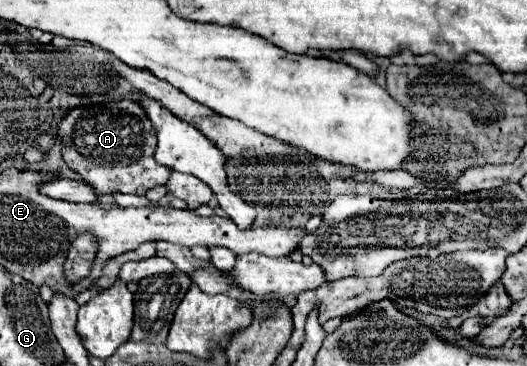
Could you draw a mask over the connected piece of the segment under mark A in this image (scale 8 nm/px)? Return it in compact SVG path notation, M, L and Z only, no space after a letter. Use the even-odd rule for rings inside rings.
M109 101L107 109L95 109L95 115L91 115L91 109L75 107L59 121L57 135L61 139L63 161L97 193L145 195L147 189L165 185L171 175L169 167L153 159L157 147L155 131L135 101Z

